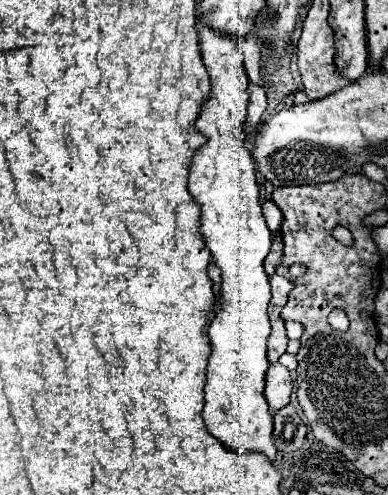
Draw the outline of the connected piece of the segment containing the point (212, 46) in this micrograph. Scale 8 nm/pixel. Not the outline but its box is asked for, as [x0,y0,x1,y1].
[188,19,274,459]

